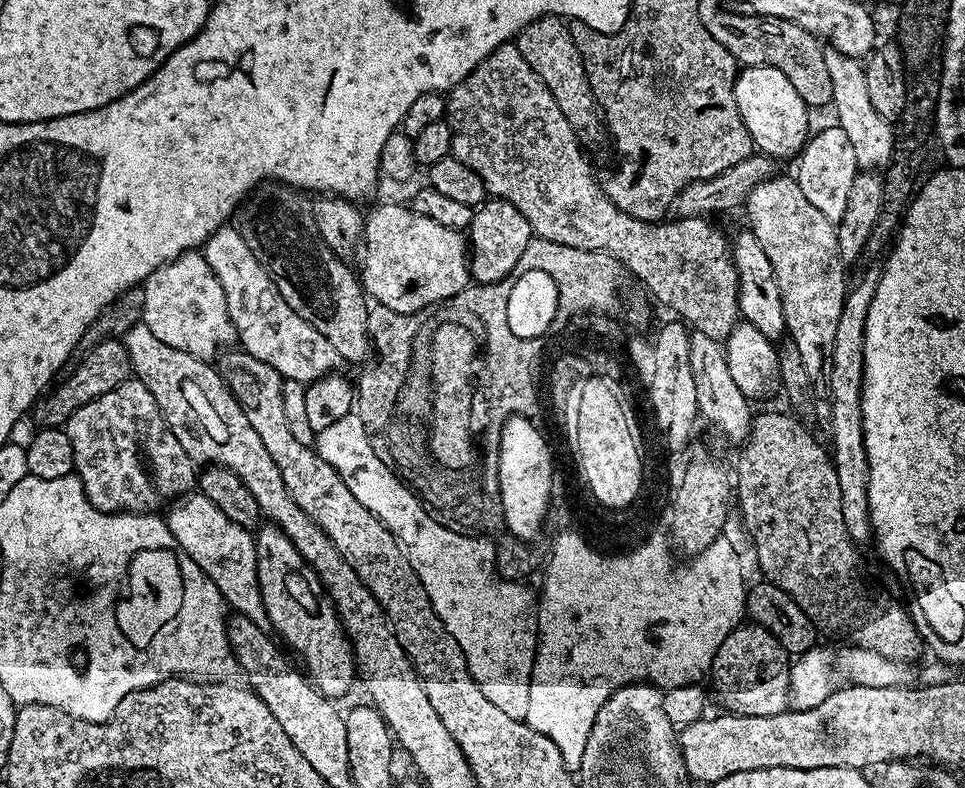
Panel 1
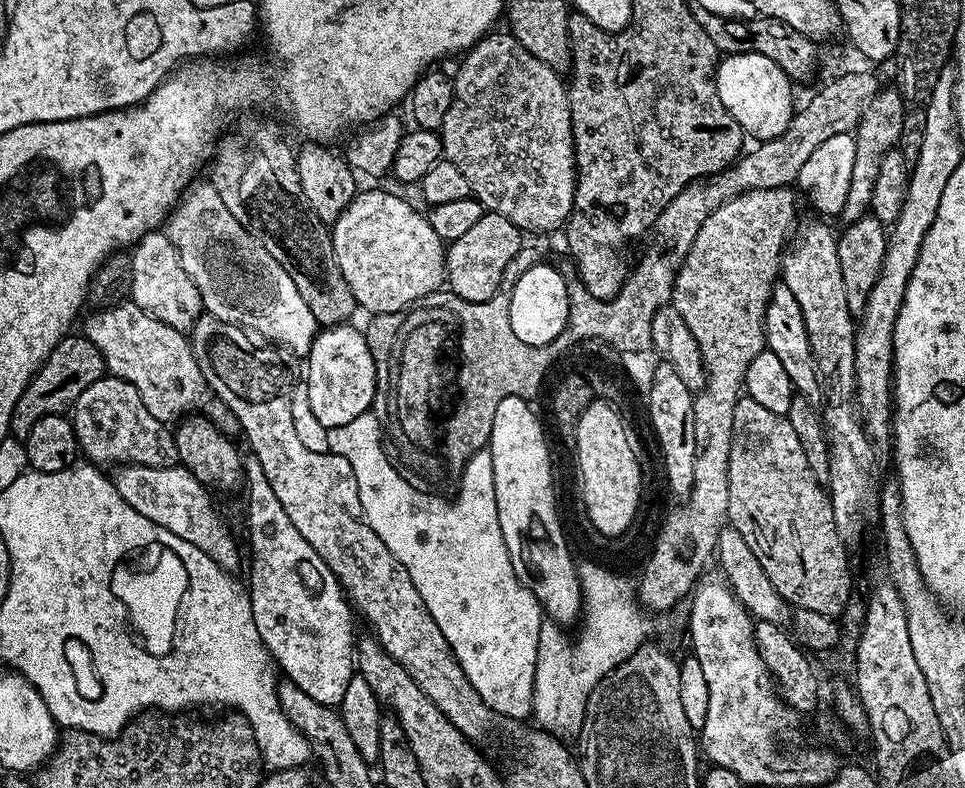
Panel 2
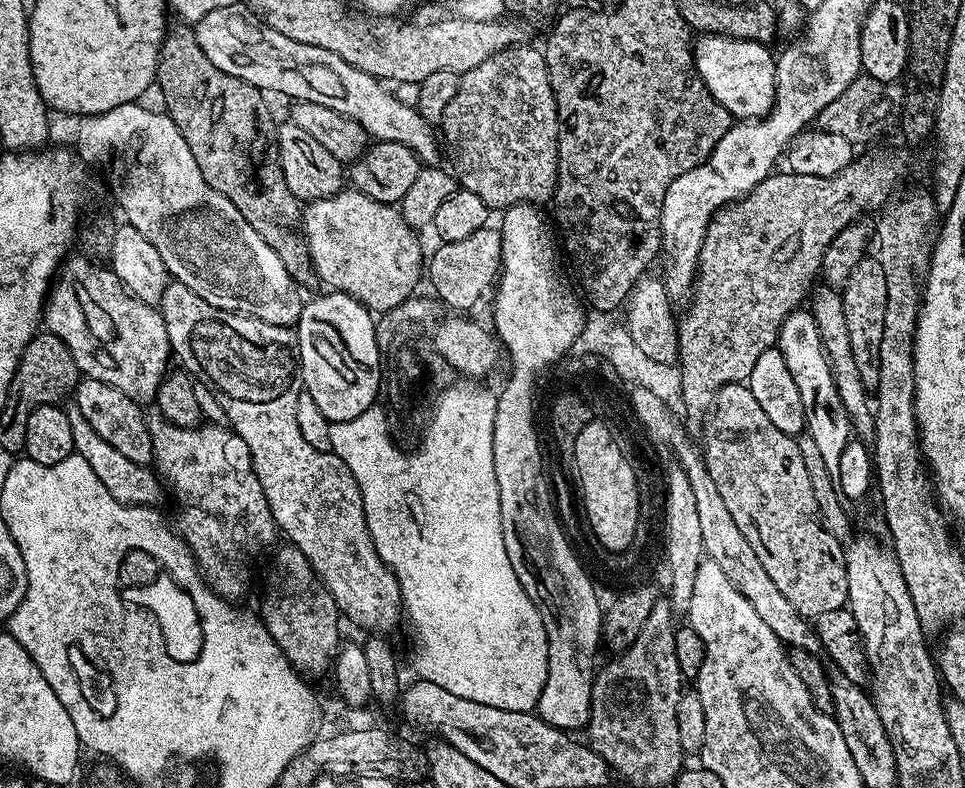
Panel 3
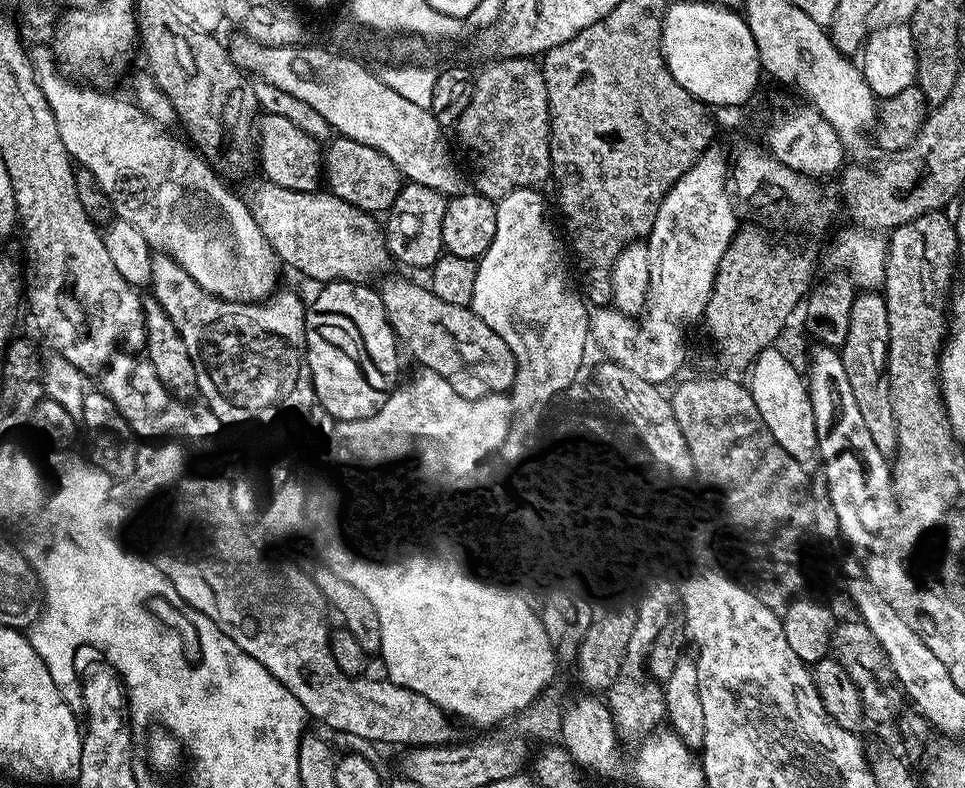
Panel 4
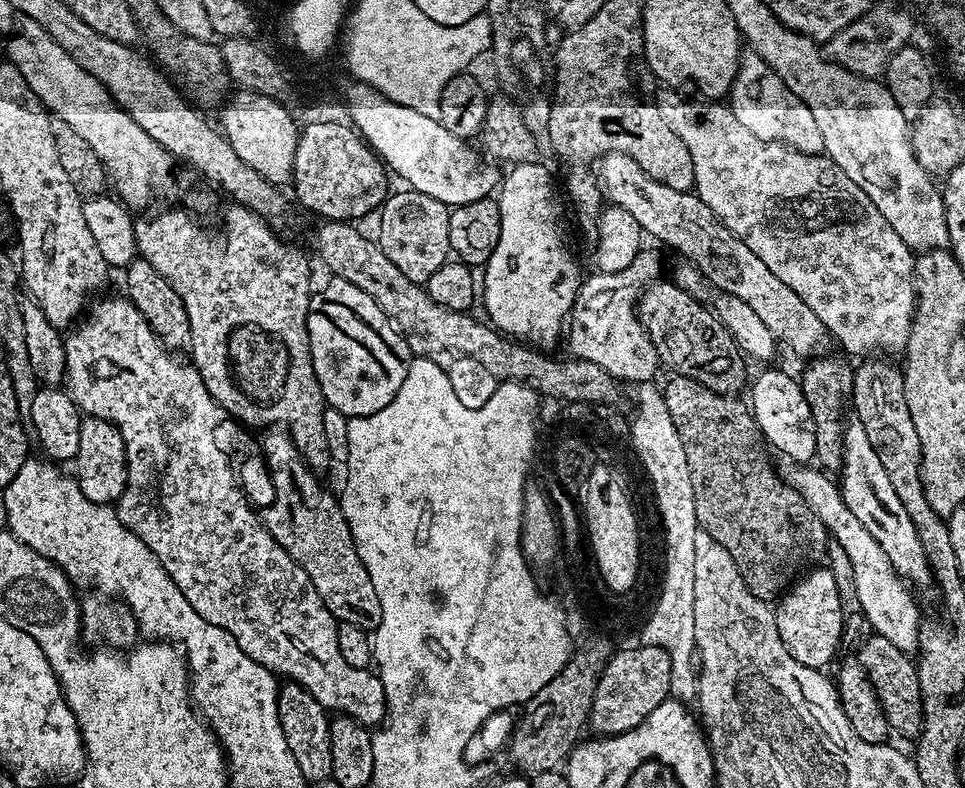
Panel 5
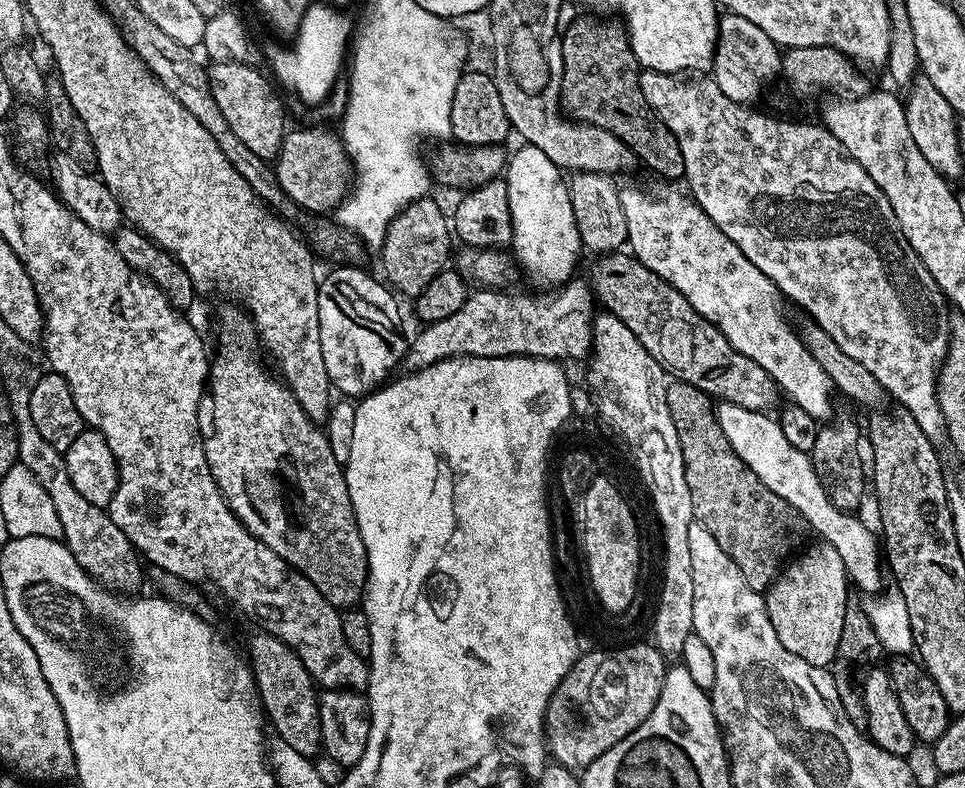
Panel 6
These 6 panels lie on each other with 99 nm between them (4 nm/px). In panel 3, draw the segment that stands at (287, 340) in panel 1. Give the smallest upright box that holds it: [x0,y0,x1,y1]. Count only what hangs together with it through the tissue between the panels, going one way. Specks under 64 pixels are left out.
[76,102,305,328]

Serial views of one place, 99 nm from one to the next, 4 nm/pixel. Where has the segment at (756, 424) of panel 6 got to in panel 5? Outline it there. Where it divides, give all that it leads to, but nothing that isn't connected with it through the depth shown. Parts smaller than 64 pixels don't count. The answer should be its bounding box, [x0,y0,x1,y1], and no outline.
[786,466,922,654]

